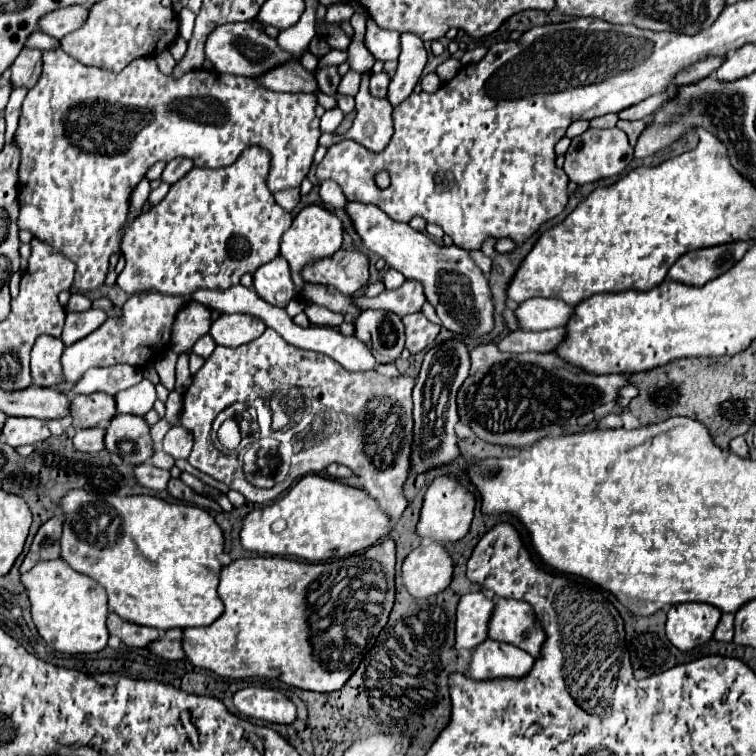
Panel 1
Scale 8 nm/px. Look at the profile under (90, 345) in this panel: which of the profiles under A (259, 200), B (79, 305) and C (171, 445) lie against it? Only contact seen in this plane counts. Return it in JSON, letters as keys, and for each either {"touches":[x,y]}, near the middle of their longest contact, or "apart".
{"A":{"touches":[161,294]},"B":"apart","C":"apart"}

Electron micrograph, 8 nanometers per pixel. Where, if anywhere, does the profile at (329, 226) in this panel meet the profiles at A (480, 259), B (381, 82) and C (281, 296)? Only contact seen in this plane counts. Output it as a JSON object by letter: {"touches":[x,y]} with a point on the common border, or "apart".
{"A":"apart","B":"apart","C":{"touches":[289,270]}}

